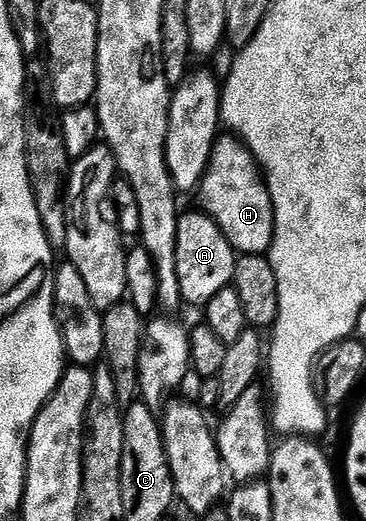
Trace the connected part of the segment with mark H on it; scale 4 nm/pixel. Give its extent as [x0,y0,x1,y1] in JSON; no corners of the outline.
[199,136,275,255]

